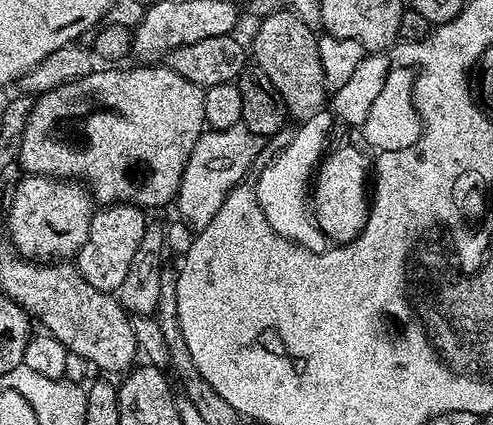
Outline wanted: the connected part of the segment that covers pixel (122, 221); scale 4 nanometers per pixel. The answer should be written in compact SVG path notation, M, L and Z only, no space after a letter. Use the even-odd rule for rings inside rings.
M130 203L104 205L93 214L90 221L90 233L82 249L74 256L74 266L94 285L94 289L109 293L119 292L122 280L130 269L130 261L144 236L146 226L145 212Z

